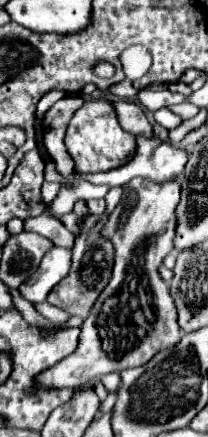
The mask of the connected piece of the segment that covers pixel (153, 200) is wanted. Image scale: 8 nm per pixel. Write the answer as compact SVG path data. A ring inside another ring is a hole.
M132 178L128 184L122 186L122 190L124 192L122 192L120 204L114 208L114 212L104 224L104 236L106 240L112 240L112 246L114 246L112 278L106 290L102 292L102 296L96 300L94 308L90 310L88 318L84 320L80 344L76 352L38 376L44 388L74 388L80 384L88 384L110 372L122 372L128 368L144 366L148 360L152 360L156 352L176 346L178 340L182 338L180 326L176 322L178 320L176 304L172 300L172 294L168 292L168 284L158 274L162 260L174 248L172 240L176 230L176 206L180 202L180 184L178 180L156 184L146 178Z

